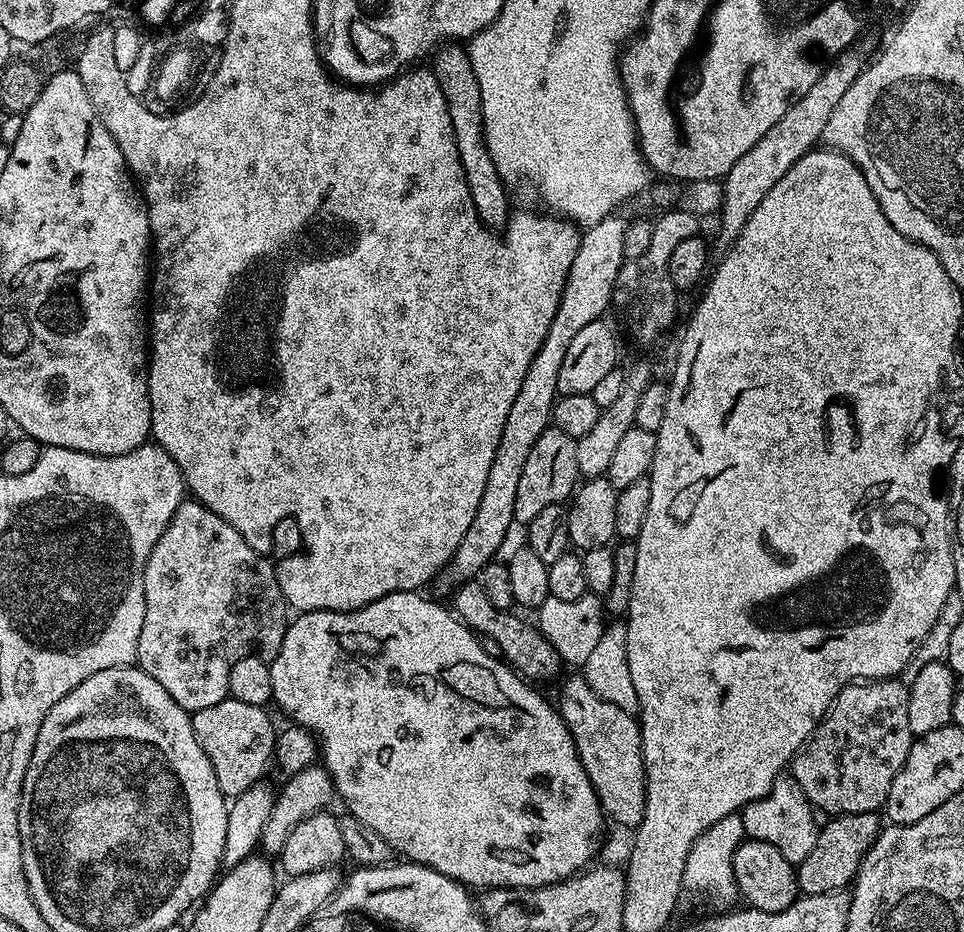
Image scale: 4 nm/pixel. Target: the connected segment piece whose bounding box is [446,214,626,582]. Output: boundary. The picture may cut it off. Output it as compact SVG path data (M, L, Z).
M620 214L602 218L593 228L581 235L578 254L574 256L574 266L570 266L570 274L566 278L566 286L560 295L558 310L554 314L554 322L546 334L546 342L538 350L534 362L526 370L526 378L522 378L522 390L518 390L518 398L514 398L514 406L510 406L510 414L506 414L506 426L502 426L502 438L498 438L498 450L494 450L494 462L490 462L490 474L486 477L486 490L482 494L482 502L478 502L478 514L474 514L474 522L470 530L466 530L466 538L458 546L458 550L448 561L446 575L455 582L472 582L480 576L488 564L497 559L496 551L504 544L508 531L514 528L514 497L518 495L518 481L522 479L522 466L526 466L526 458L530 458L530 450L534 450L534 442L552 424L552 408L558 399L558 370L562 370L562 361L566 359L566 349L582 326L590 326L590 322L601 319L607 308L613 307L612 295L616 289L616 279L620 268L624 265L624 230L626 220Z

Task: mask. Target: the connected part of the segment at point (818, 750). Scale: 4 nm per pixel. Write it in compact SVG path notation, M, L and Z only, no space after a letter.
M889 678L853 682L836 695L836 701L824 715L824 721L812 731L812 737L792 757L790 765L790 774L798 782L798 786L802 786L813 809L821 813L828 812L827 814L858 814L876 812L887 805L890 786L898 770L902 770L914 739L910 730L908 689L909 685L903 680Z

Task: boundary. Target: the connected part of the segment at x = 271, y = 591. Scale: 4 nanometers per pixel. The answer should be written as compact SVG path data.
M195 498L185 499L184 503L178 506L178 510L174 510L174 518L170 518L162 538L158 538L154 550L150 550L150 558L144 567L144 601L146 602L146 614L142 618L142 630L136 651L138 666L146 674L150 674L150 678L154 678L154 682L158 682L158 686L162 686L162 690L166 690L166 694L170 694L170 698L174 698L174 702L179 708L186 709L190 714L198 710L206 710L206 706L214 706L218 702L229 699L230 666L234 666L234 662L238 662L238 658L260 656L271 662L278 654L278 650L282 650L282 638L290 623L290 615L288 616L290 608L278 586L273 561L253 550L246 542L246 538L242 538L242 534L238 534L238 530L234 530L234 526L230 526L230 522L226 522L221 516L211 512L206 505L201 504Z

